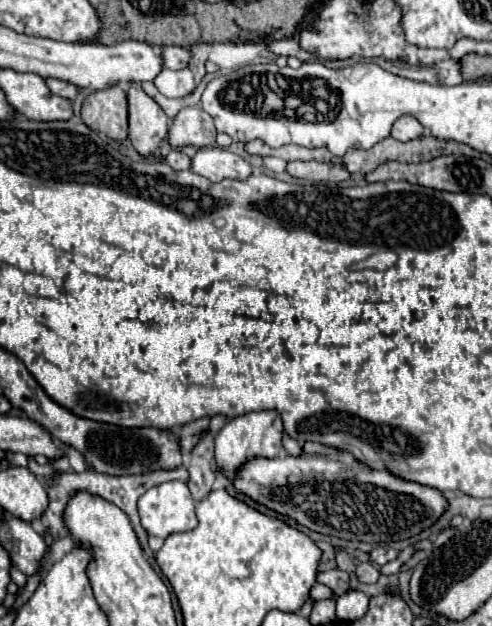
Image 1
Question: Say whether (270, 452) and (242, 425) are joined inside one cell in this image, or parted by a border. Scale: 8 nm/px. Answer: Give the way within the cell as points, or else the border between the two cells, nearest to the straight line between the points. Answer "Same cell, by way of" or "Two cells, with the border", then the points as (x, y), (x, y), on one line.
Same cell, by way of (260, 452), (250, 431)

